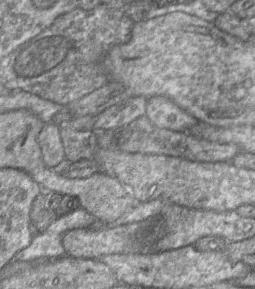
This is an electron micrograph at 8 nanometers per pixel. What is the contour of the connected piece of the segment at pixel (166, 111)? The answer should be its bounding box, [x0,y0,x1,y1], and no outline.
[146,96,199,132]

